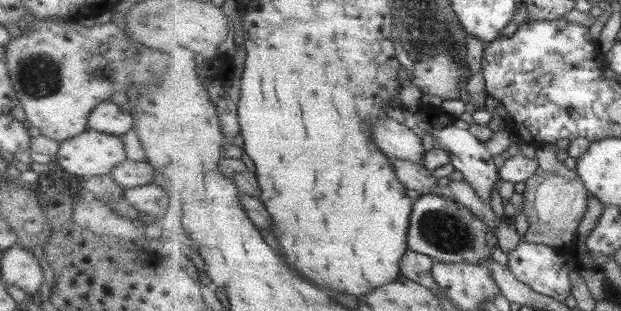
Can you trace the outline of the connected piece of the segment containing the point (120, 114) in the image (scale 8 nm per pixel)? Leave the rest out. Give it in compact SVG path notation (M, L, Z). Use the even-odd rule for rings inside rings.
M107 100L98 103L88 114L87 127L108 135L121 136L133 127L133 119L122 107Z

